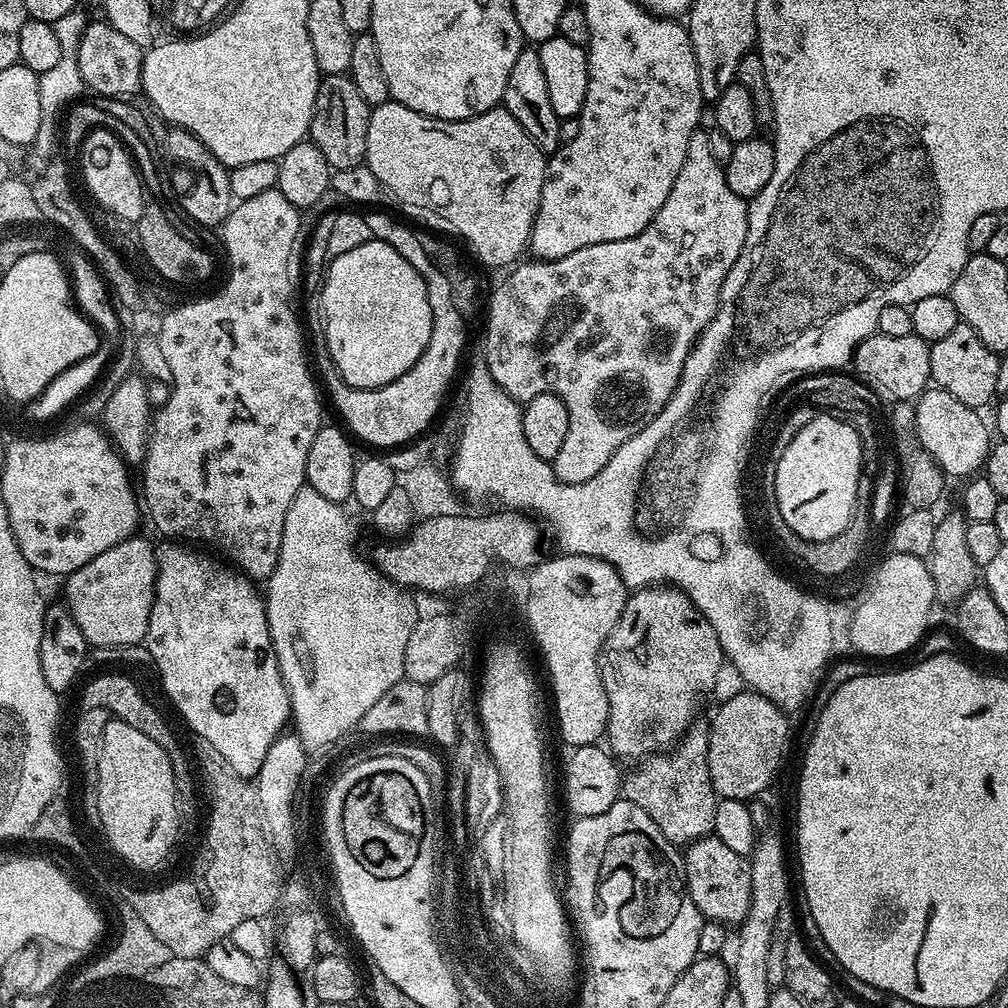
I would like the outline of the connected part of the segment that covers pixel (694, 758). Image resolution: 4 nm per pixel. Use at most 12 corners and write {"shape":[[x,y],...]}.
{"shape":[[707,727],[622,780],[671,844],[713,835]]}

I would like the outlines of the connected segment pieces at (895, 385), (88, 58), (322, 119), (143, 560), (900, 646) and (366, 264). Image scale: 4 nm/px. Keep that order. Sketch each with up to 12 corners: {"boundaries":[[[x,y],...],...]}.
{"boundaries":[[[879,330],[851,371],[880,401],[915,401],[929,387],[928,341]],[[88,23],[76,58],[96,96],[135,97],[145,49]],[[351,76],[321,79],[310,139],[335,170],[364,163],[369,111]],[[137,534],[63,581],[93,649],[143,645],[156,554]],[[930,568],[880,570],[851,623],[859,655],[900,656],[926,635]],[[371,239],[331,257],[323,343],[351,388],[432,337],[420,272]]]}

